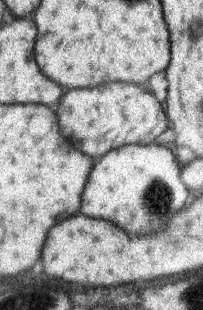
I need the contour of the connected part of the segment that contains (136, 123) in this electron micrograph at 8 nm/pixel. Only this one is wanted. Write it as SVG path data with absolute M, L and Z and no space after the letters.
M112 81L98 87L66 89L54 112L58 117L61 134L72 147L96 160L130 143L155 143L156 137L170 126L158 98L142 85L126 81Z

